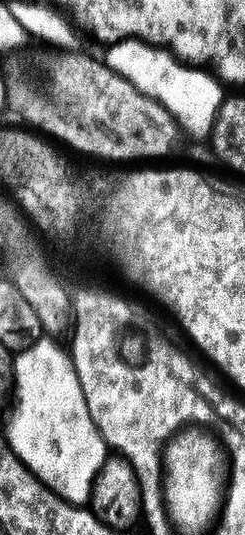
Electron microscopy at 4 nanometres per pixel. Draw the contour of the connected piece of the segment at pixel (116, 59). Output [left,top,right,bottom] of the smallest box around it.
[104,38,224,138]

